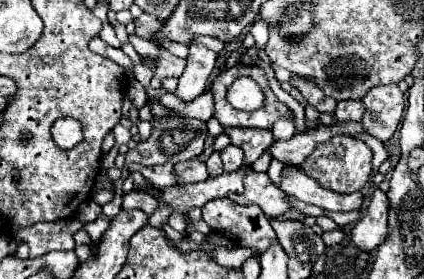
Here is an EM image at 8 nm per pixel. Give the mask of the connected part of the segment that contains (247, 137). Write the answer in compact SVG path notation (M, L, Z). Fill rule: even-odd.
M225 129L231 139L231 145L237 145L245 153L245 163L253 165L265 149L273 143L271 131L253 131L253 129Z

